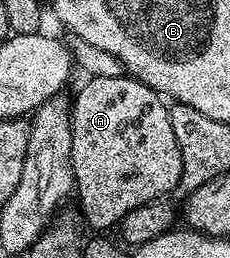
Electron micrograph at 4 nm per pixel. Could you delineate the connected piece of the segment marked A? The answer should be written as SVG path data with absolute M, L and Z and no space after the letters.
M103 76L89 78L71 102L71 168L75 202L81 205L80 217L93 232L105 232L108 226L116 227L127 212L135 212L156 198L172 195L179 184L181 157L171 128L171 116L166 99L132 76Z

